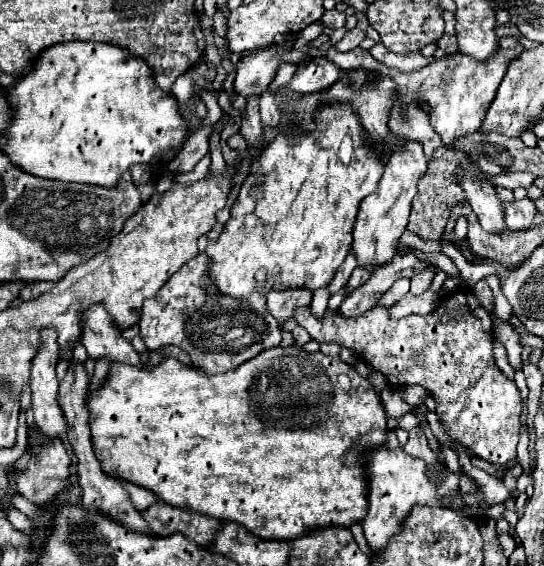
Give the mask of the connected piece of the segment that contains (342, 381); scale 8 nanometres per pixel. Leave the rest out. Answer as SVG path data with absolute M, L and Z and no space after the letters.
M277 346L263 350L263 354L257 354L255 358L243 362L243 366L229 370L227 374L203 374L203 370L187 366L175 358L165 358L155 368L115 362L109 366L107 378L101 384L101 388L95 394L89 394L87 408L89 408L93 452L101 464L101 470L107 476L123 482L137 482L137 486L145 486L169 506L207 514L217 520L237 522L247 532L267 540L295 540L315 528L351 526L355 522L361 522L363 516L367 514L367 480L365 480L363 448L385 446L385 432L387 432L383 404L373 386L365 378L361 378L349 364L341 362L337 356L325 356L321 352L311 354L299 346L289 346L289 348Z

